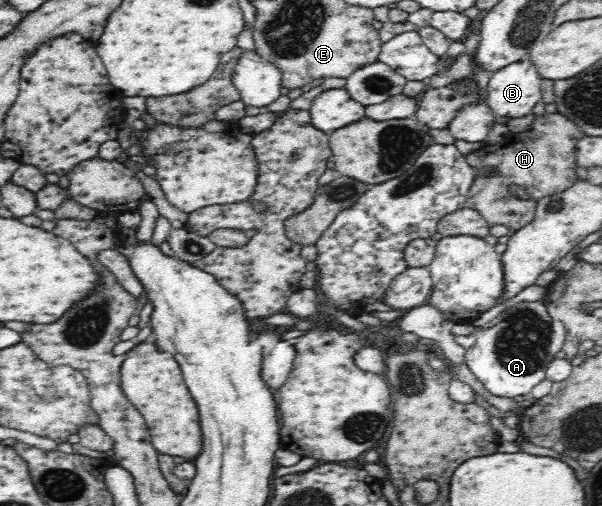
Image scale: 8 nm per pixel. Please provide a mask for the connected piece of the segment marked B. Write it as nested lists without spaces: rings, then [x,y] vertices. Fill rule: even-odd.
[[[520,60],[495,71],[487,83],[486,105],[496,116],[524,117],[542,101],[542,76],[532,60]]]

